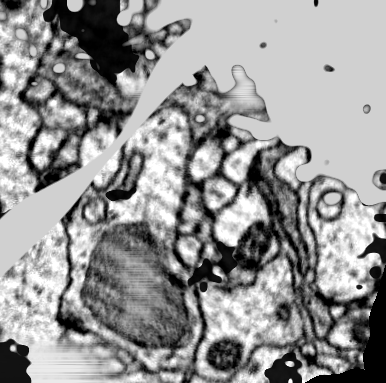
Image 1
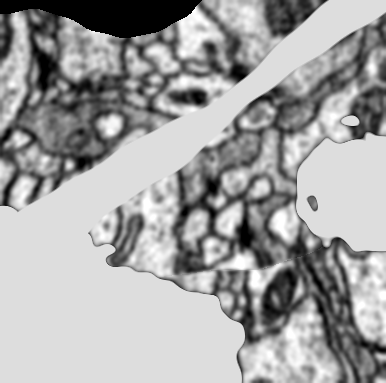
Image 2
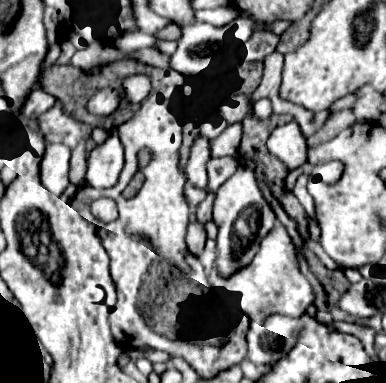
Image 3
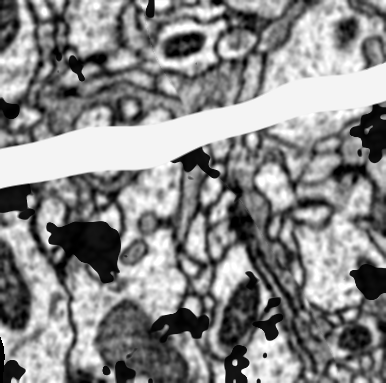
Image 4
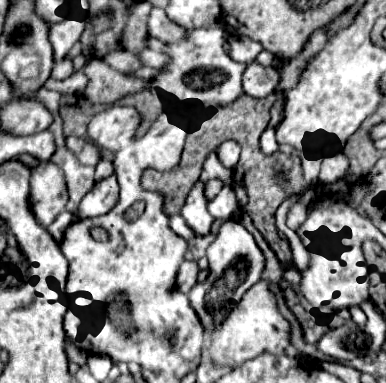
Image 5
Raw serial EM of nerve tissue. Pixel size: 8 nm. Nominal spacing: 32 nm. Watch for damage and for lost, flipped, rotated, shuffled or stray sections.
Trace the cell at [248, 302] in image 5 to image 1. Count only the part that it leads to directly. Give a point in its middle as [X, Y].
[239, 320]

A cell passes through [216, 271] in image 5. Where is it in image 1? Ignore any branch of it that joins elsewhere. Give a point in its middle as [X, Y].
[247, 237]

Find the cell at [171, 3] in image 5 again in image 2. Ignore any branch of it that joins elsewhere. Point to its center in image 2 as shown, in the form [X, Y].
[167, 33]

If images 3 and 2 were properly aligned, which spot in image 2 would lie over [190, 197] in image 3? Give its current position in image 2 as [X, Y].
[180, 267]

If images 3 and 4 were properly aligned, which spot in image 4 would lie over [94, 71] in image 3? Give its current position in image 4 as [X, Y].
[86, 89]

